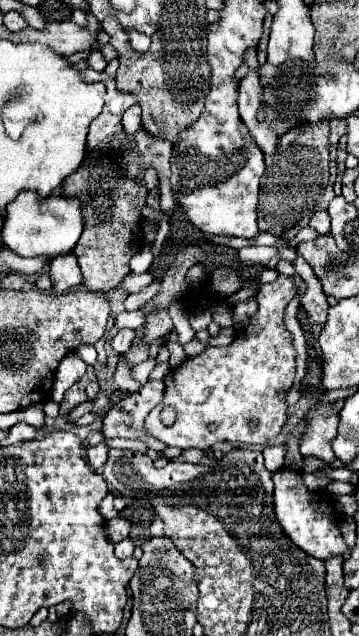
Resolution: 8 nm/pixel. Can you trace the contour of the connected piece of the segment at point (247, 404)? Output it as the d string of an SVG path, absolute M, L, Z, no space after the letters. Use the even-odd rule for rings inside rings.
M279 275L273 283L259 289L259 311L253 315L251 325L235 335L229 347L207 347L201 355L171 369L165 377L163 401L145 419L149 435L181 449L207 449L217 441L269 443L287 421L287 403L277 393L289 391L295 377L295 349L283 325L285 307L295 293L293 279ZM165 407L177 411L171 427L165 427L159 417ZM249 419L259 421L255 431L247 427Z

